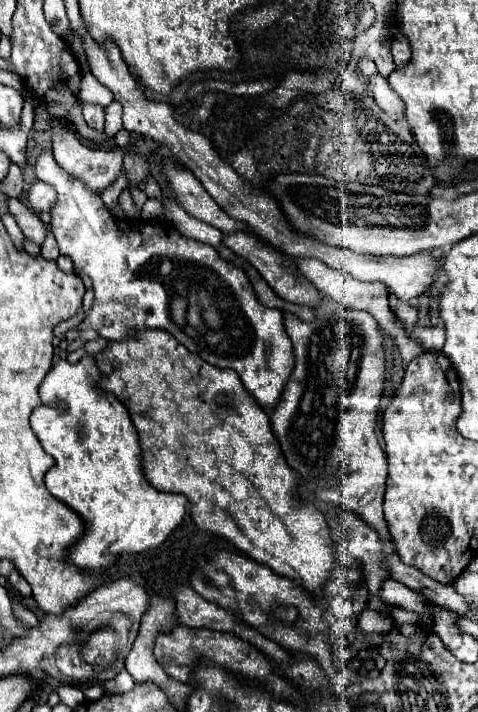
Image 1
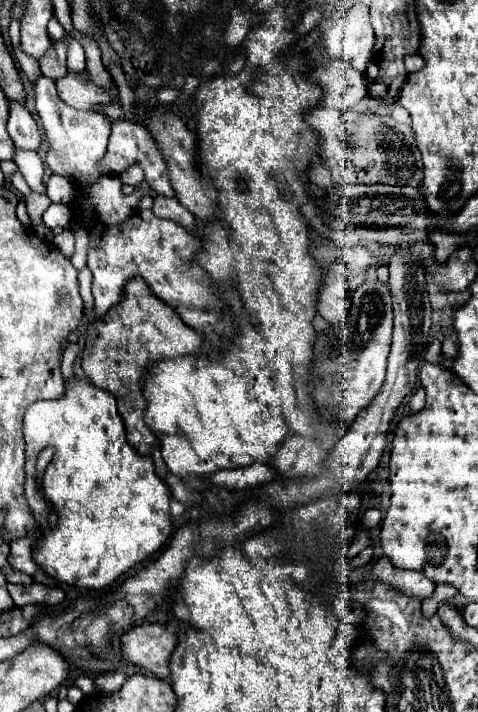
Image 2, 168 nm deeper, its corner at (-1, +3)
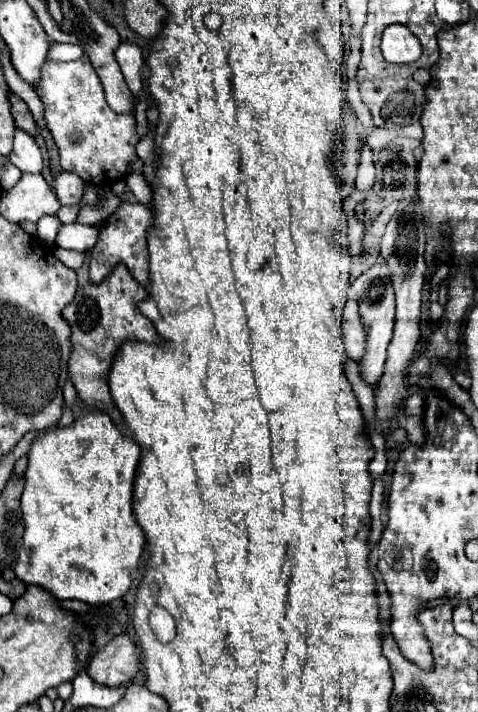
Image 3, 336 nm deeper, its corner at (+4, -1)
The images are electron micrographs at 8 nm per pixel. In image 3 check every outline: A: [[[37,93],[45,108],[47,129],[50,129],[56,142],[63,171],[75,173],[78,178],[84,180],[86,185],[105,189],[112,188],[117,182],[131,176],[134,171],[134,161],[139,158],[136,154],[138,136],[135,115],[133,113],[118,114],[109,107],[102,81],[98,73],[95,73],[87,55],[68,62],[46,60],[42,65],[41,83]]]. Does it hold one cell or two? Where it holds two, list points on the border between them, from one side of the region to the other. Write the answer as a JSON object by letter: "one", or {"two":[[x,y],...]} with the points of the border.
{"A":"one"}

